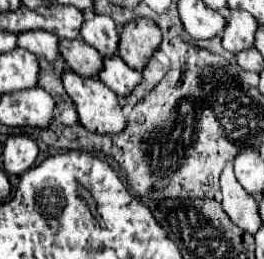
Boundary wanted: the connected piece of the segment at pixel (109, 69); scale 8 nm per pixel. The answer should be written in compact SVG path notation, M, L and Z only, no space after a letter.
M119 56L117 58L105 58L103 70L99 72L99 80L109 86L119 96L129 96L133 90L141 84L143 76L137 70L131 70Z

